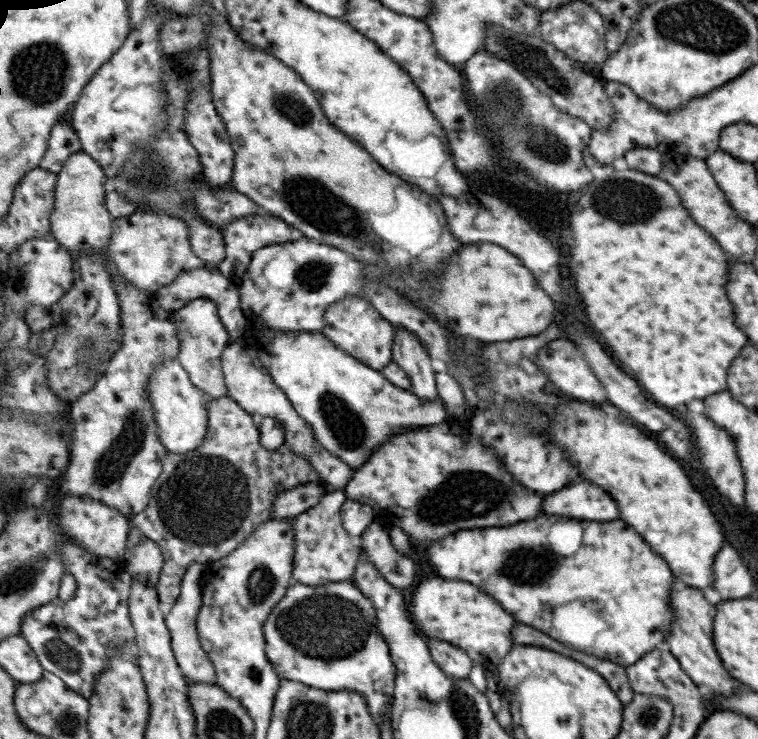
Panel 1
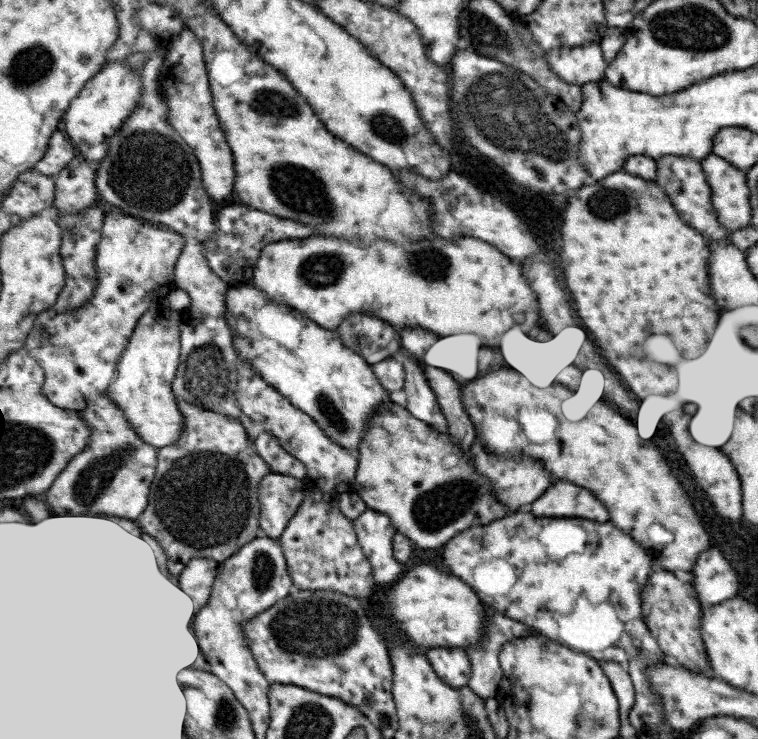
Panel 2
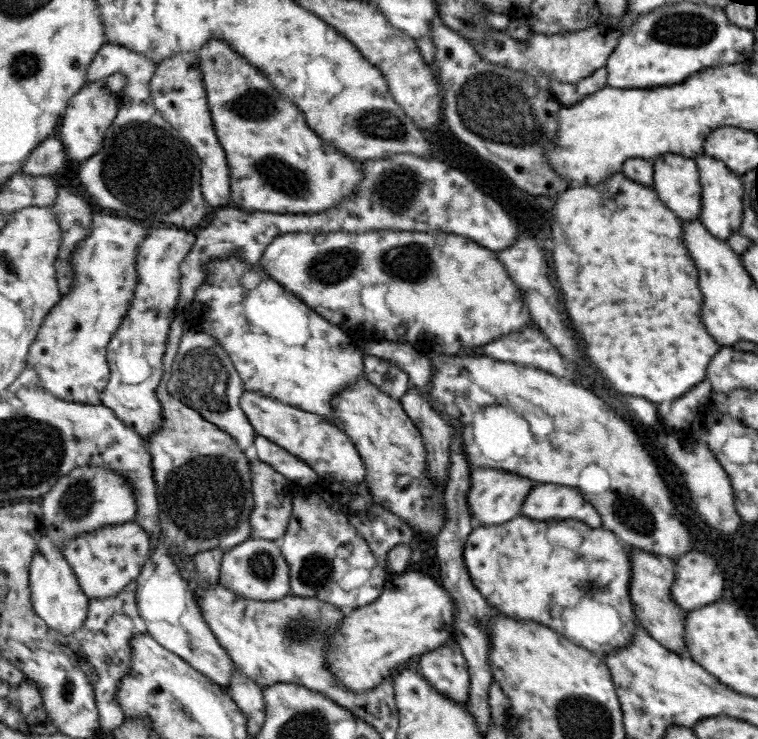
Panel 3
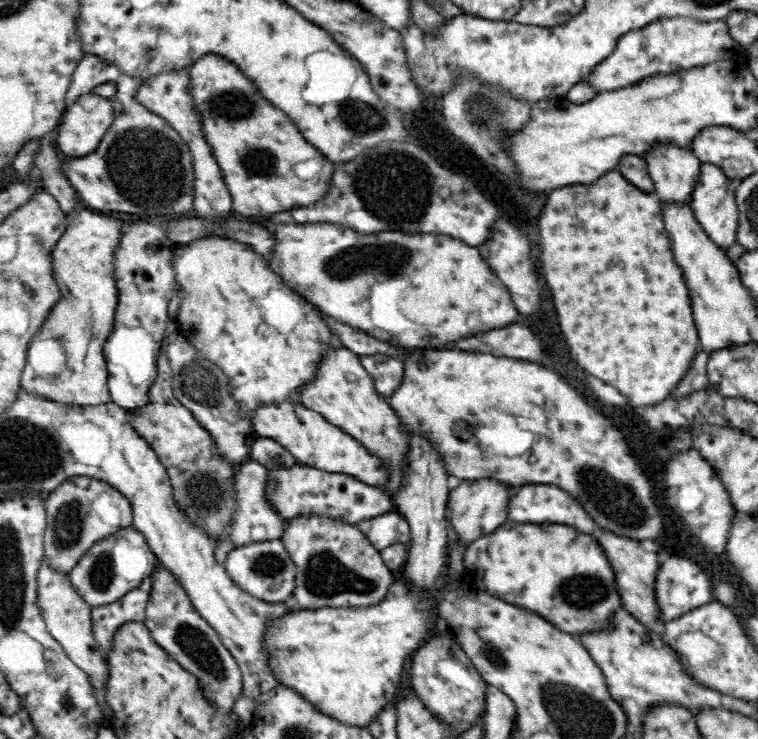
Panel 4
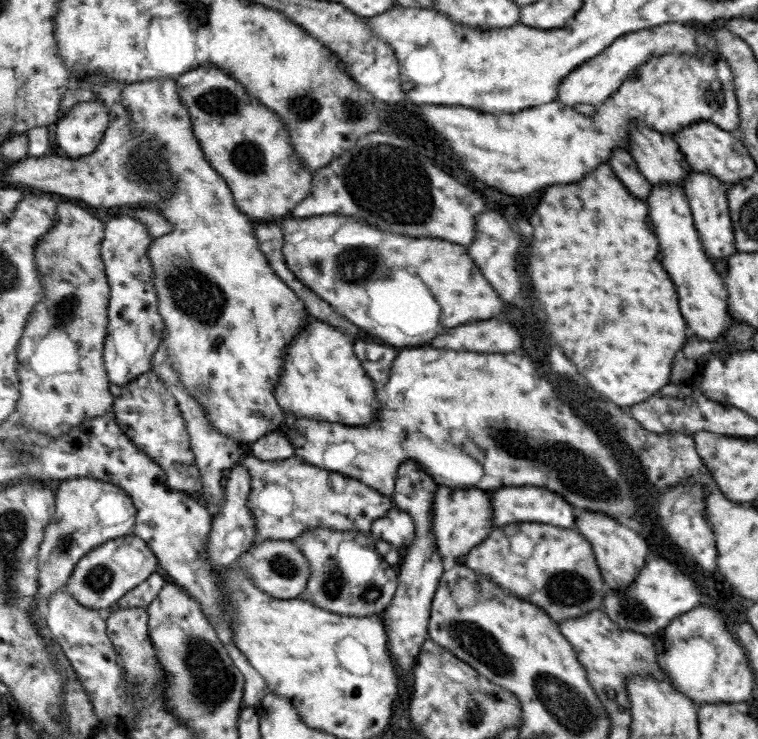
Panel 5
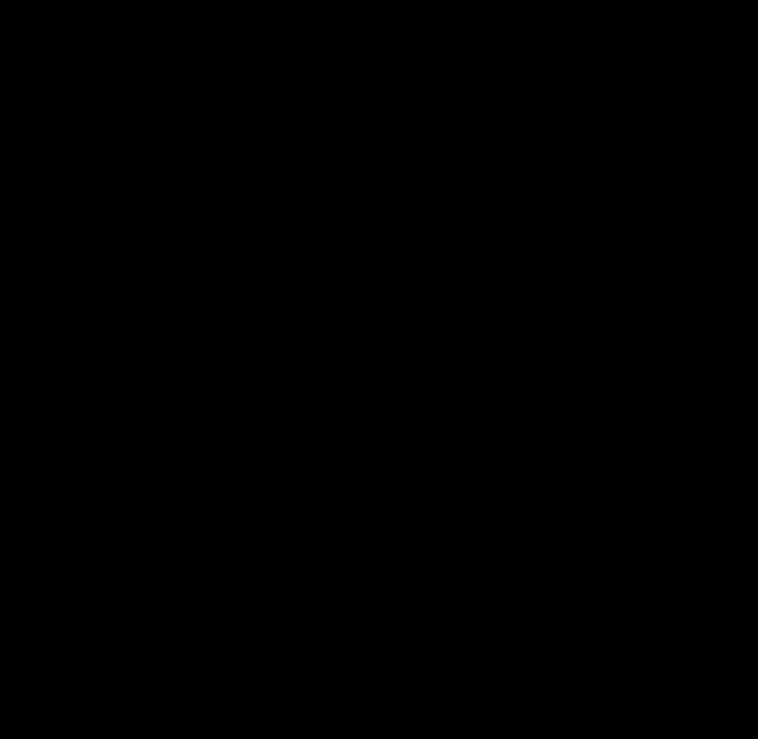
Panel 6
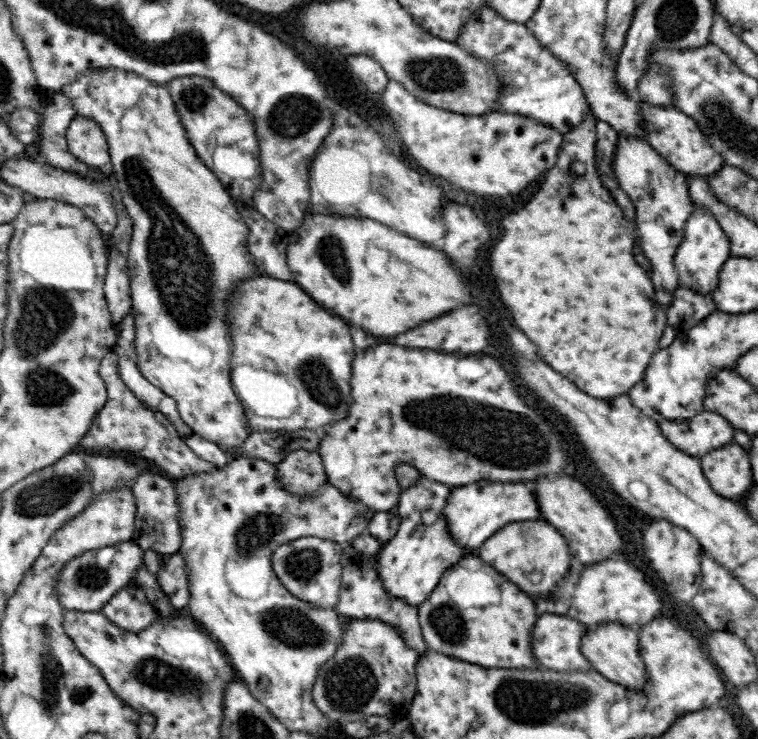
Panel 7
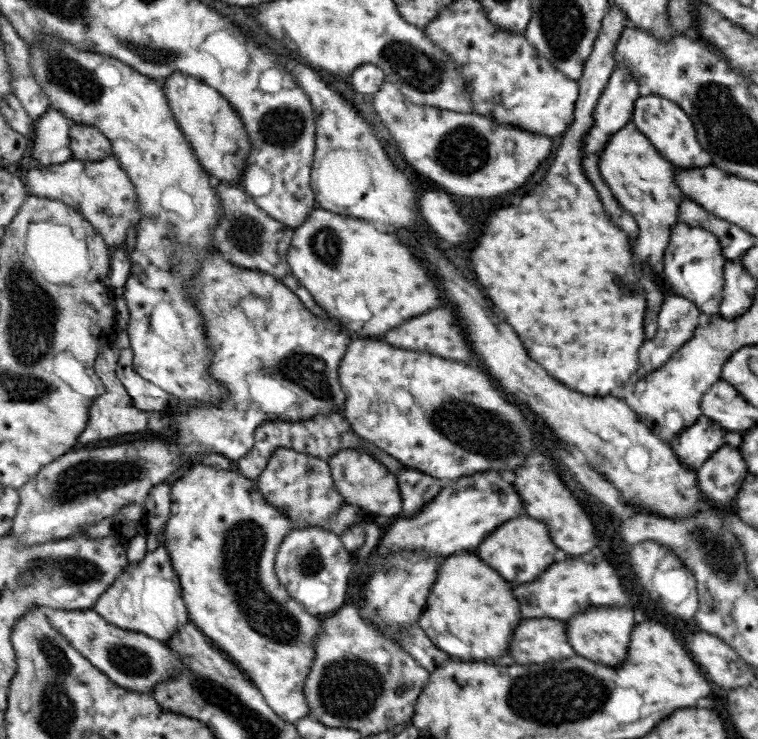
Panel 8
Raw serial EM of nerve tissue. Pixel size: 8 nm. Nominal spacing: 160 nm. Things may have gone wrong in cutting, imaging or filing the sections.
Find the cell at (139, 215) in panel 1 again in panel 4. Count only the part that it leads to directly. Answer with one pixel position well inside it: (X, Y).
(76, 374)

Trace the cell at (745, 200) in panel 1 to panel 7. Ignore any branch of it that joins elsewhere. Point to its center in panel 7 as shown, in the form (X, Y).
(705, 249)

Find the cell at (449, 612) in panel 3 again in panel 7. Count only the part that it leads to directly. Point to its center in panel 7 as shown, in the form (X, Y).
(233, 521)

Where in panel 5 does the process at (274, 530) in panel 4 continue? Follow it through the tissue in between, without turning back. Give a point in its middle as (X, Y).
(234, 531)

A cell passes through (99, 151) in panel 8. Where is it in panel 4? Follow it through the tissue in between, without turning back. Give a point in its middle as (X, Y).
(85, 123)

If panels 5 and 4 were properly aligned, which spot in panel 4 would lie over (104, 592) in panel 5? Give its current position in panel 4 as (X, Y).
(104, 592)

